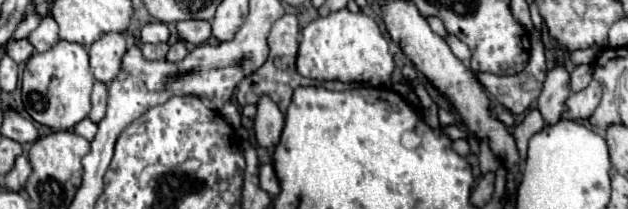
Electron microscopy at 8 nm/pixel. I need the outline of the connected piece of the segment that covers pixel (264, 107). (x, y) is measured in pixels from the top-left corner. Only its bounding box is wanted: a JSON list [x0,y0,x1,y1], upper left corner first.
[255,96,283,148]

